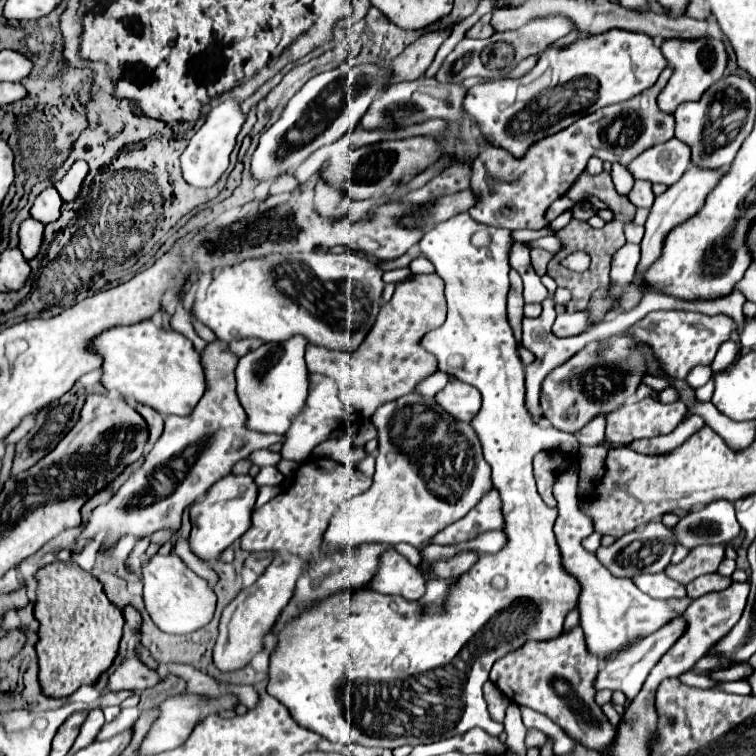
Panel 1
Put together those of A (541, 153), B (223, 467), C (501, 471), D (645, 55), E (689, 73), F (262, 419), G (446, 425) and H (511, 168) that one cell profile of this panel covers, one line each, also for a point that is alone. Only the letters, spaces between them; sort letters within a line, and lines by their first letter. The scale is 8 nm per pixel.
A H
B
C
D
E
F
G

